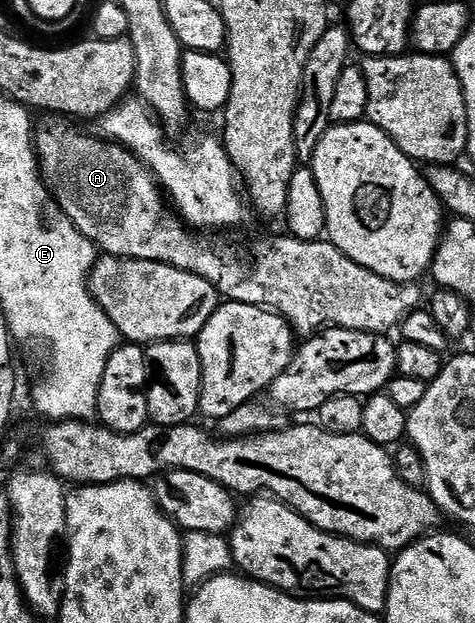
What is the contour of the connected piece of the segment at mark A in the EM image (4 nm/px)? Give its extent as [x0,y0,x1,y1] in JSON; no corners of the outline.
[34,114,224,272]

